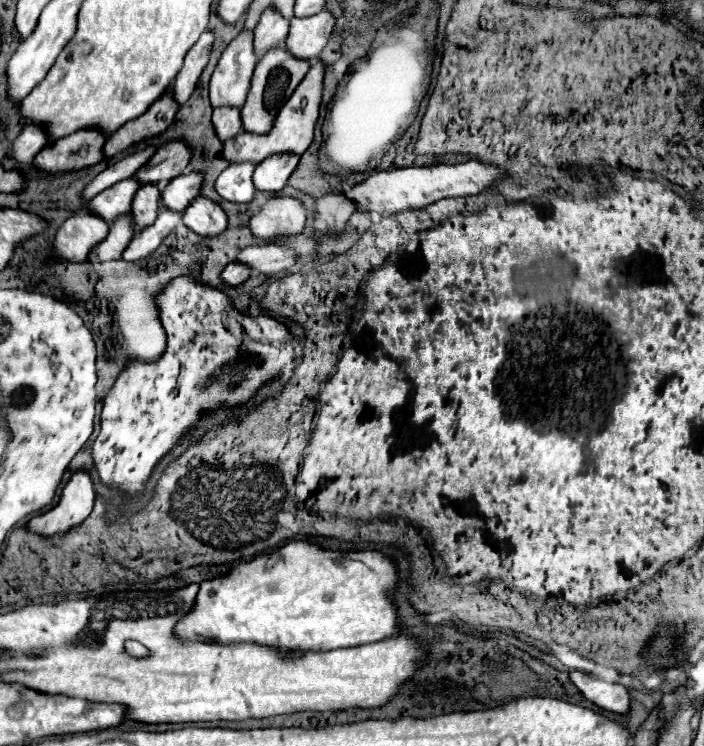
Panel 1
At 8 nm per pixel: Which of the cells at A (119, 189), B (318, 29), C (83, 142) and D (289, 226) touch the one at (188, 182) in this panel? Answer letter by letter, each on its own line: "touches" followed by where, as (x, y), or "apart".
A: apart
B: apart
C: apart
D: apart

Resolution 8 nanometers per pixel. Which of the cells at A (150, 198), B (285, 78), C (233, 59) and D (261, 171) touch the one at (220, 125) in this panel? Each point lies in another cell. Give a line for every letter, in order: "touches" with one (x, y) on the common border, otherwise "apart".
A: apart
B: touches (240, 119)
C: touches (227, 106)
D: apart

